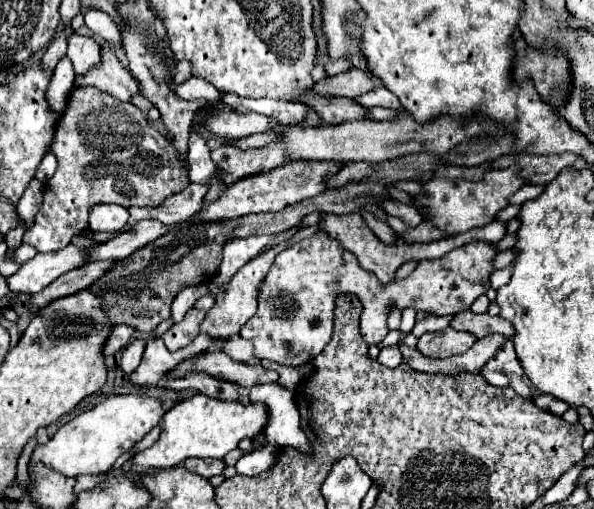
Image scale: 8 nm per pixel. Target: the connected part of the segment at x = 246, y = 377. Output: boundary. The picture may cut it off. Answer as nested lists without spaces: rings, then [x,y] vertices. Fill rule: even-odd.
[[[211,352],[211,354],[205,354],[203,358],[195,358],[193,362],[183,362],[171,374],[167,374],[167,378],[179,378],[191,370],[203,370],[219,380],[233,382],[245,388],[279,380],[279,374],[275,370],[267,370],[259,362],[257,364],[235,362],[225,352]]]

